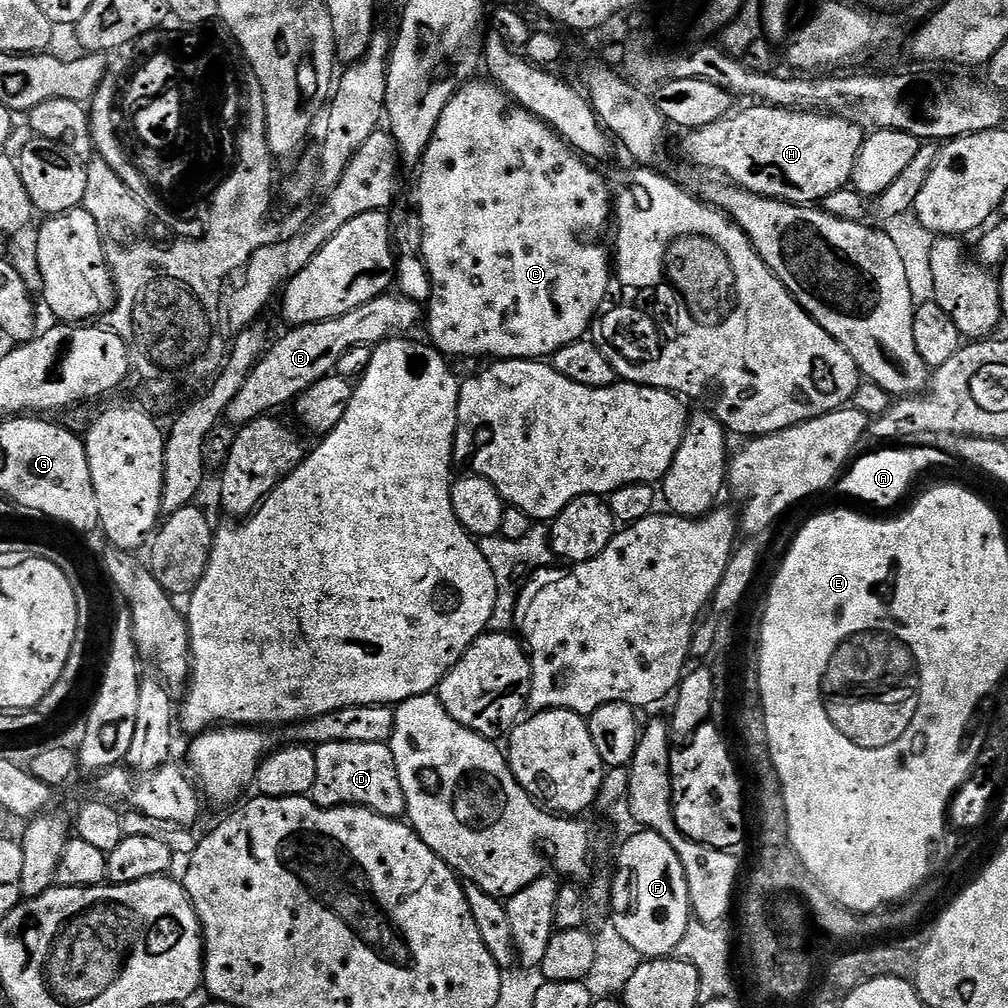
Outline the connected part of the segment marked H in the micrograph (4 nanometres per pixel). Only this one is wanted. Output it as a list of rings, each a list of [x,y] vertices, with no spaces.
[[[748,106],[752,108],[744,108],[733,111],[731,114],[724,116],[718,122],[710,122],[710,126],[702,126],[701,128],[693,128],[683,133],[684,141],[680,144],[680,152],[692,164],[697,164],[700,168],[713,168],[716,172],[721,172],[721,177],[727,178],[737,188],[745,188],[759,196],[766,198],[774,198],[775,200],[784,200],[788,204],[803,204],[805,206],[819,205],[830,194],[834,194],[834,190],[842,190],[849,187],[852,171],[854,170],[854,162],[856,155],[860,149],[860,144],[866,135],[865,129],[859,124],[847,120],[845,116],[830,116],[827,112],[795,112],[794,110],[786,110],[785,108],[770,108],[767,106]]]

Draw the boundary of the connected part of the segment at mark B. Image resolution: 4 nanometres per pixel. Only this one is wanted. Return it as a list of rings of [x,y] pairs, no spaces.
[[[385,294],[366,302],[366,306],[358,306],[358,310],[350,310],[350,314],[342,314],[338,318],[323,320],[317,324],[293,327],[288,330],[292,332],[286,333],[277,344],[275,341],[270,350],[265,351],[246,378],[242,390],[234,394],[234,402],[230,402],[226,413],[227,423],[243,426],[260,416],[275,413],[275,408],[280,408],[283,404],[291,405],[296,397],[314,386],[314,382],[318,382],[323,376],[333,375],[346,350],[354,350],[358,346],[375,346],[397,334],[411,333],[408,331],[419,320],[421,323],[422,308],[417,301],[399,294]]]

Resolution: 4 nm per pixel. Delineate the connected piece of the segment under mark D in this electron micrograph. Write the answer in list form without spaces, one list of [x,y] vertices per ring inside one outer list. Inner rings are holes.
[[[326,742],[315,749],[318,770],[314,774],[314,786],[310,798],[319,808],[343,808],[355,806],[368,808],[383,816],[400,818],[407,813],[406,794],[402,794],[402,782],[398,778],[398,766],[388,744],[378,742]]]

